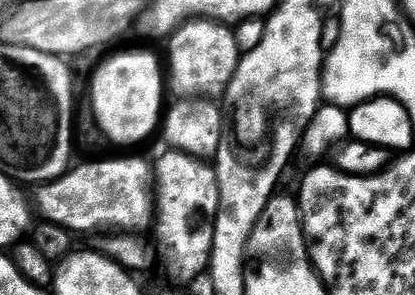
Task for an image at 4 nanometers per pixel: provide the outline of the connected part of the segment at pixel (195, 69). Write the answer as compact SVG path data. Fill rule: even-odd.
M204 18L190 20L168 37L168 44L167 72L173 75L173 88L183 96L181 98L224 97L239 63L237 38L232 27Z

